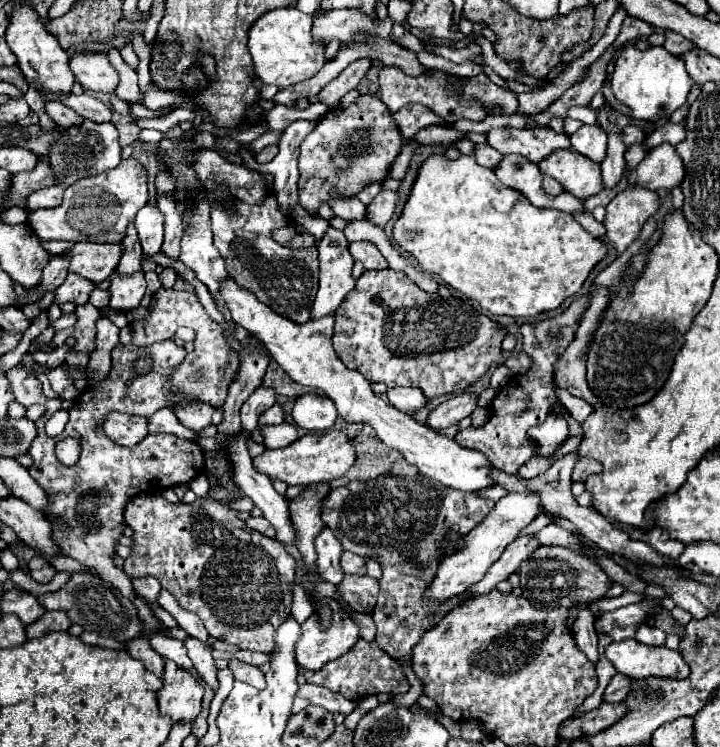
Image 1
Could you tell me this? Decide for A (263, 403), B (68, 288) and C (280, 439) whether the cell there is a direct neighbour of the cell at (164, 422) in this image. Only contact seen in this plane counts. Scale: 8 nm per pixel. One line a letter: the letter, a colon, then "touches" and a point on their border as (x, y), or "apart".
A: apart
B: apart
C: apart

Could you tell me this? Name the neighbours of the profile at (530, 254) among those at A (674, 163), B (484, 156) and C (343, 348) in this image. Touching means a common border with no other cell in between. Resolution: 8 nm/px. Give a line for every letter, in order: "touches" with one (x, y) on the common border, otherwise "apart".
A: apart
B: touches (481, 165)
C: touches (478, 306)

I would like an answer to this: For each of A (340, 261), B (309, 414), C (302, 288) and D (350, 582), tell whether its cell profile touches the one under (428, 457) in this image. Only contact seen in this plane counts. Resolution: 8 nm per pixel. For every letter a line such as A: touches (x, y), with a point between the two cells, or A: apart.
A: touches (323, 315)
B: touches (329, 399)
C: touches (265, 303)
D: apart

